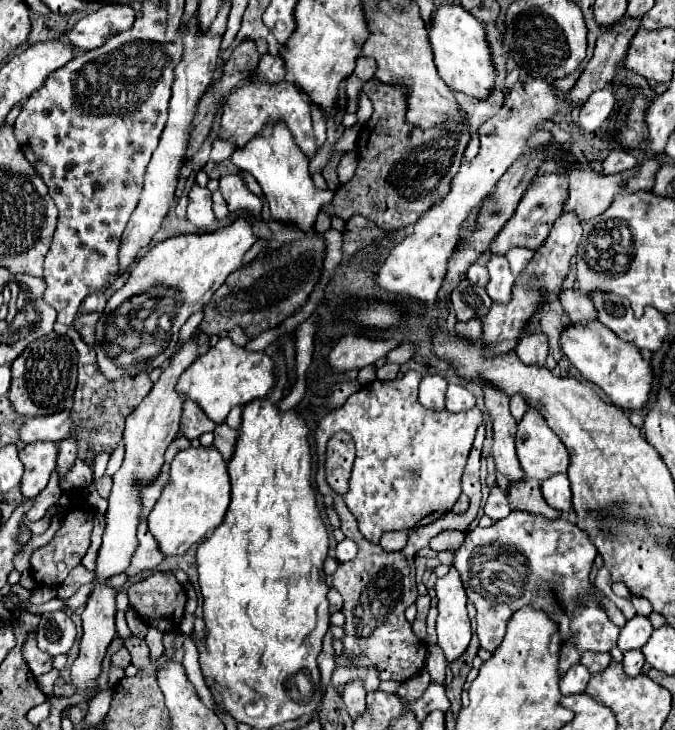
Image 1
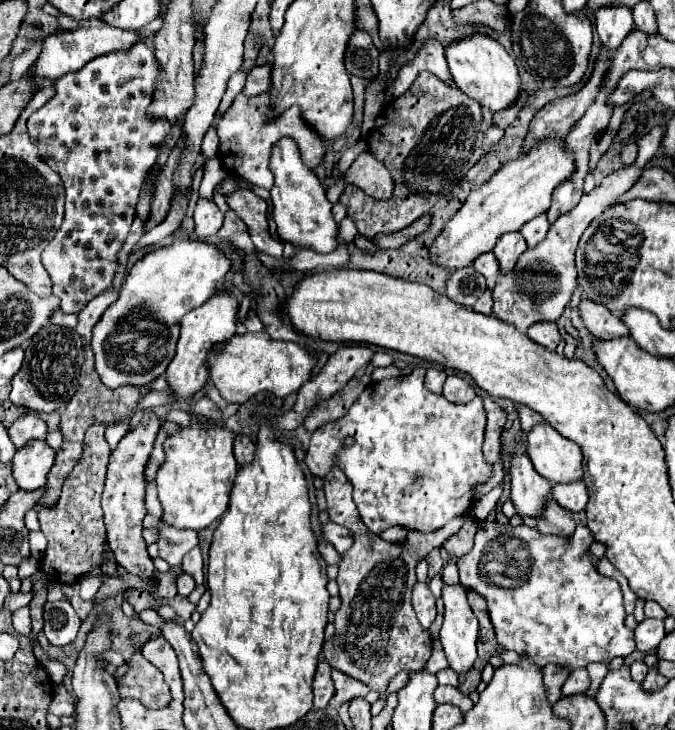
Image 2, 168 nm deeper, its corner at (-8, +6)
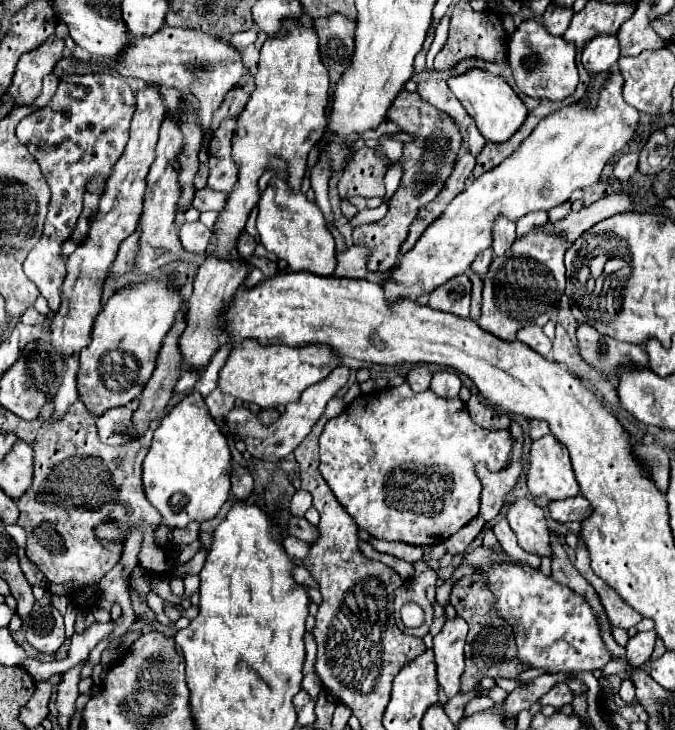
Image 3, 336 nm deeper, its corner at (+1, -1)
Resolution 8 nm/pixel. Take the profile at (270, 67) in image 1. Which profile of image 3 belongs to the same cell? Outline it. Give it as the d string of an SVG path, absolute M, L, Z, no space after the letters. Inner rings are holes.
M234 87L232 91L228 91L222 107L218 109L218 115L214 115L214 127L212 129L216 129L222 119L232 117L232 115L240 115L240 111L244 111L248 99L250 99L250 93L246 93L242 87Z

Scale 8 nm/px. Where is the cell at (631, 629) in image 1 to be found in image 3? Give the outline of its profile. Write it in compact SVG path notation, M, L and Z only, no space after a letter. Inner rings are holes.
M646 631L646 633L636 633L634 637L630 637L628 645L626 645L626 659L632 667L640 667L642 663L646 663L654 651L654 641L656 641L656 633L654 631Z

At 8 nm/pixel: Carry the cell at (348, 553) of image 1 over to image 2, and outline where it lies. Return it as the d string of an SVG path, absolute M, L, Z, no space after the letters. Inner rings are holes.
M325 522L325 524L321 524L321 532L323 532L325 540L329 540L339 554L343 554L347 548L351 548L351 532L347 528L337 526L333 522Z

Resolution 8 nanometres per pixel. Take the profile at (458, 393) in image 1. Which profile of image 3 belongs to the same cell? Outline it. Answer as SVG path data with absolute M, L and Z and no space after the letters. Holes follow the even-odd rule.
M436 371L432 377L430 389L442 399L456 399L460 393L462 381L454 371Z

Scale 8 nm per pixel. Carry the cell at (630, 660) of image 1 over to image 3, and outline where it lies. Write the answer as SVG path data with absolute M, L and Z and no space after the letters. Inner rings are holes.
M624 679L622 681L622 685L620 685L620 691L618 691L618 695L622 697L622 701L626 701L626 703L630 703L632 699L634 699L634 691L636 691L636 687L634 687L634 683L632 683L632 679Z

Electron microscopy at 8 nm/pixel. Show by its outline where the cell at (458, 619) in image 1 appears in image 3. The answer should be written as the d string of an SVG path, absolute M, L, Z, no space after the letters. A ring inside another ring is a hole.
M446 617L442 631L434 637L434 661L438 683L448 699L460 691L460 675L464 671L464 645L468 623L462 617Z

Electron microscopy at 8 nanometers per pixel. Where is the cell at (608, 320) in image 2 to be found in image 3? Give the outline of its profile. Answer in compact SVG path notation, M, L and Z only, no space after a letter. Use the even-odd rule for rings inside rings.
M578 325L576 337L580 355L608 375L614 385L618 367L648 367L648 355L640 345L622 343L608 335L600 335L592 325Z

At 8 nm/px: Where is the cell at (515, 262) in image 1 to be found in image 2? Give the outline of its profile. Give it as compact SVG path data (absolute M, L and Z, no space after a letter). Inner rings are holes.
M541 214L541 216L533 218L533 220L529 220L529 222L521 228L521 234L525 236L527 246L529 246L529 248L533 248L533 246L537 246L537 244L545 238L547 230L549 230L549 220L547 220L547 214Z

